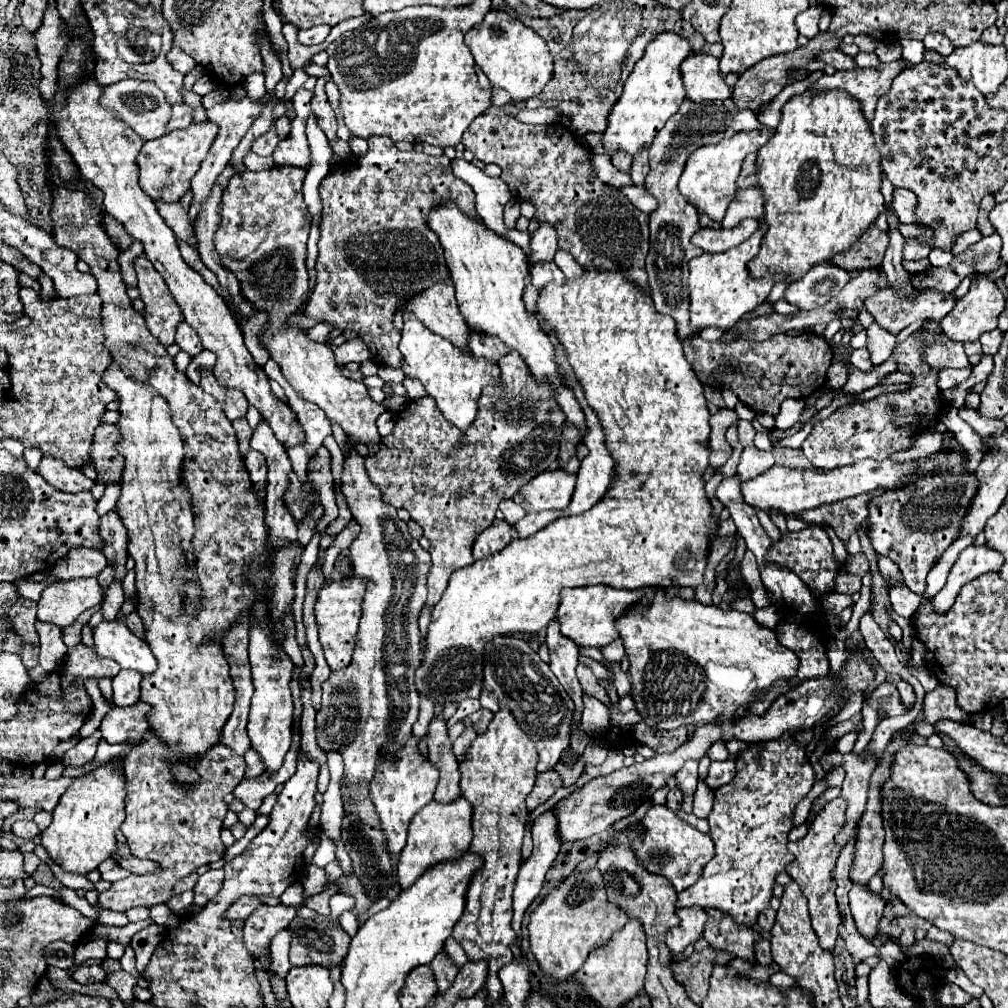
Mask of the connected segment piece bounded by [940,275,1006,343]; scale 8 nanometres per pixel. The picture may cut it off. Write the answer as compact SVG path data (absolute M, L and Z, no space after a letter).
M978 275L972 285L970 285L970 291L958 299L956 307L940 321L942 325L942 331L948 339L952 341L958 341L958 343L966 343L966 341L978 341L982 333L986 331L992 331L996 329L998 325L998 315L1004 311L1004 295L1002 291L998 289L998 285L990 279L986 279L986 275Z

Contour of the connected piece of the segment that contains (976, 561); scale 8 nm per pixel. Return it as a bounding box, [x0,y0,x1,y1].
[930,545,1002,613]

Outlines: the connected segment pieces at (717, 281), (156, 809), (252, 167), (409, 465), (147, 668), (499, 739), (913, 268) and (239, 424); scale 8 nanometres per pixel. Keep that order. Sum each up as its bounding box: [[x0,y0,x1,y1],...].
[[688,229,772,329],[98,731,244,911],[244,153,274,171],[366,351,564,607],[92,621,158,675],[452,709,538,1007],[902,258,931,274],[232,419,252,453]]

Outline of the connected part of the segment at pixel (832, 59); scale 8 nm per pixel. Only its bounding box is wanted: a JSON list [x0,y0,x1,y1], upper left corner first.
[818,49,856,71]

